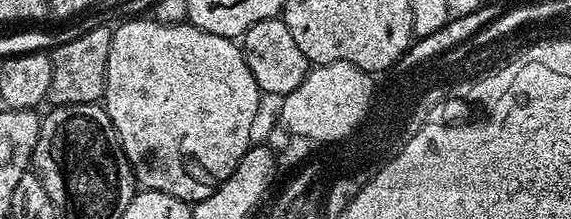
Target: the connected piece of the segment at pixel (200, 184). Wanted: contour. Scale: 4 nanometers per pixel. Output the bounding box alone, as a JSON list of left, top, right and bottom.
[104,18,260,202]

